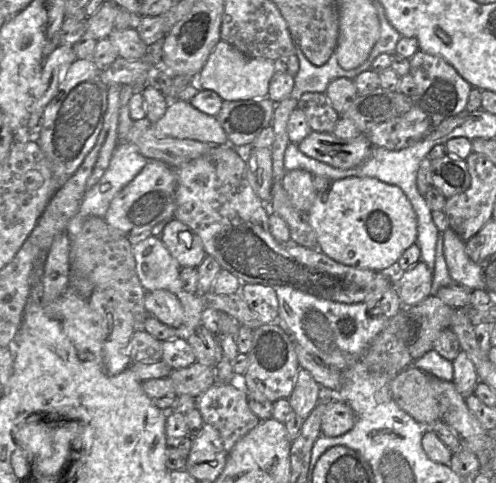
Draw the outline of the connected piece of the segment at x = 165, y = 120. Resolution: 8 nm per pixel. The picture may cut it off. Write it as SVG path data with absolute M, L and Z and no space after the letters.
M172 100L163 116L152 125L157 134L168 137L217 145L228 143L215 116L199 111L187 101Z

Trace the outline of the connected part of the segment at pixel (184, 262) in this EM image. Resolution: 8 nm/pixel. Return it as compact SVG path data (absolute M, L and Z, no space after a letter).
M175 218L166 223L159 237L181 268L197 268L207 255L199 236Z

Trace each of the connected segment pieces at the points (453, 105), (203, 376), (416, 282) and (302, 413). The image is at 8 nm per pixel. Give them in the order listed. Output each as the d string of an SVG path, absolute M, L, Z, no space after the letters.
M418 50L409 58L410 71L415 82L412 107L402 116L377 124L365 133L373 147L401 150L414 145L433 131L442 121L466 110L472 86L444 59Z
M196 361L188 367L172 369L168 378L177 395L198 398L215 383L215 369Z
M419 261L408 270L400 272L393 285L402 305L412 306L432 294L432 272L424 262Z
M300 368L289 401L301 419L306 419L321 401L323 389L305 369Z

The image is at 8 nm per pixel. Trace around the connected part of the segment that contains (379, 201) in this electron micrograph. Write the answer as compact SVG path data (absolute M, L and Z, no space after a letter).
M373 177L332 181L326 190L316 194L306 216L315 232L318 249L337 262L359 269L382 271L395 264L417 240L417 217L407 196L398 186Z

